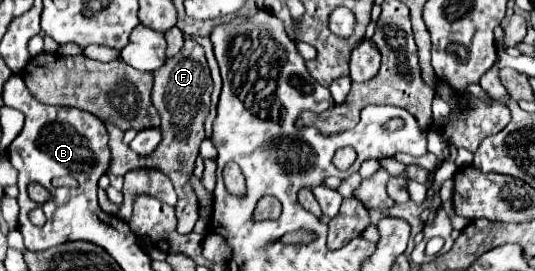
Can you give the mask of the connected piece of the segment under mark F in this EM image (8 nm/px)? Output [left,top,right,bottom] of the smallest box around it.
[105,39,213,235]

